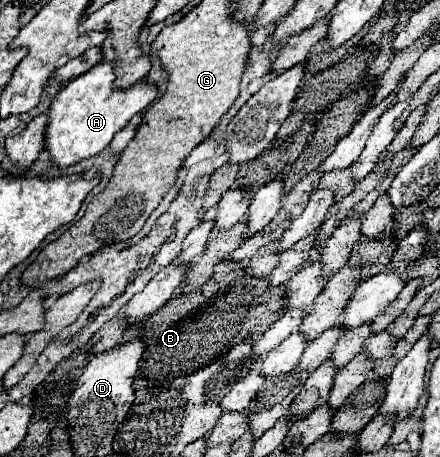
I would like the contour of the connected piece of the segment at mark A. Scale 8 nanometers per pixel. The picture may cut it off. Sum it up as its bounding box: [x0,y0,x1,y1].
[45,62,157,168]

